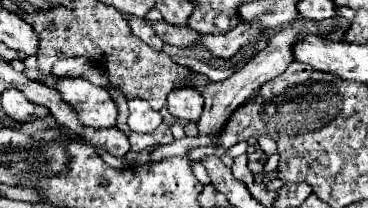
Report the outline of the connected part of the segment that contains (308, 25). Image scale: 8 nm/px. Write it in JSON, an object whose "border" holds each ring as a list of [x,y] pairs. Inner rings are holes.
{"border":[[[297,19],[292,25],[284,27],[280,33],[276,33],[276,35],[268,41],[266,49],[262,49],[262,51],[256,53],[252,59],[248,59],[248,61],[242,65],[242,69],[236,71],[236,73],[232,73],[228,79],[224,79],[224,81],[220,81],[220,83],[210,83],[203,74],[192,73],[190,77],[188,77],[188,82],[194,85],[194,88],[198,89],[198,91],[202,91],[202,95],[204,95],[204,113],[202,113],[202,117],[200,117],[200,121],[198,121],[198,135],[196,135],[196,137],[176,139],[176,141],[172,141],[172,143],[168,143],[168,145],[158,145],[158,147],[152,149],[150,159],[152,159],[152,161],[162,161],[162,159],[166,159],[166,157],[188,157],[190,147],[206,147],[206,145],[216,147],[216,145],[218,145],[218,139],[220,139],[220,133],[224,131],[224,123],[228,123],[228,119],[232,117],[232,111],[236,111],[236,107],[244,105],[244,103],[252,97],[252,93],[254,93],[258,87],[262,87],[266,81],[274,79],[276,75],[280,75],[280,73],[286,71],[288,63],[292,61],[292,45],[296,43],[298,35],[332,33],[334,27],[336,27],[336,21],[320,21],[320,23],[316,23],[316,21],[310,19]]]}

